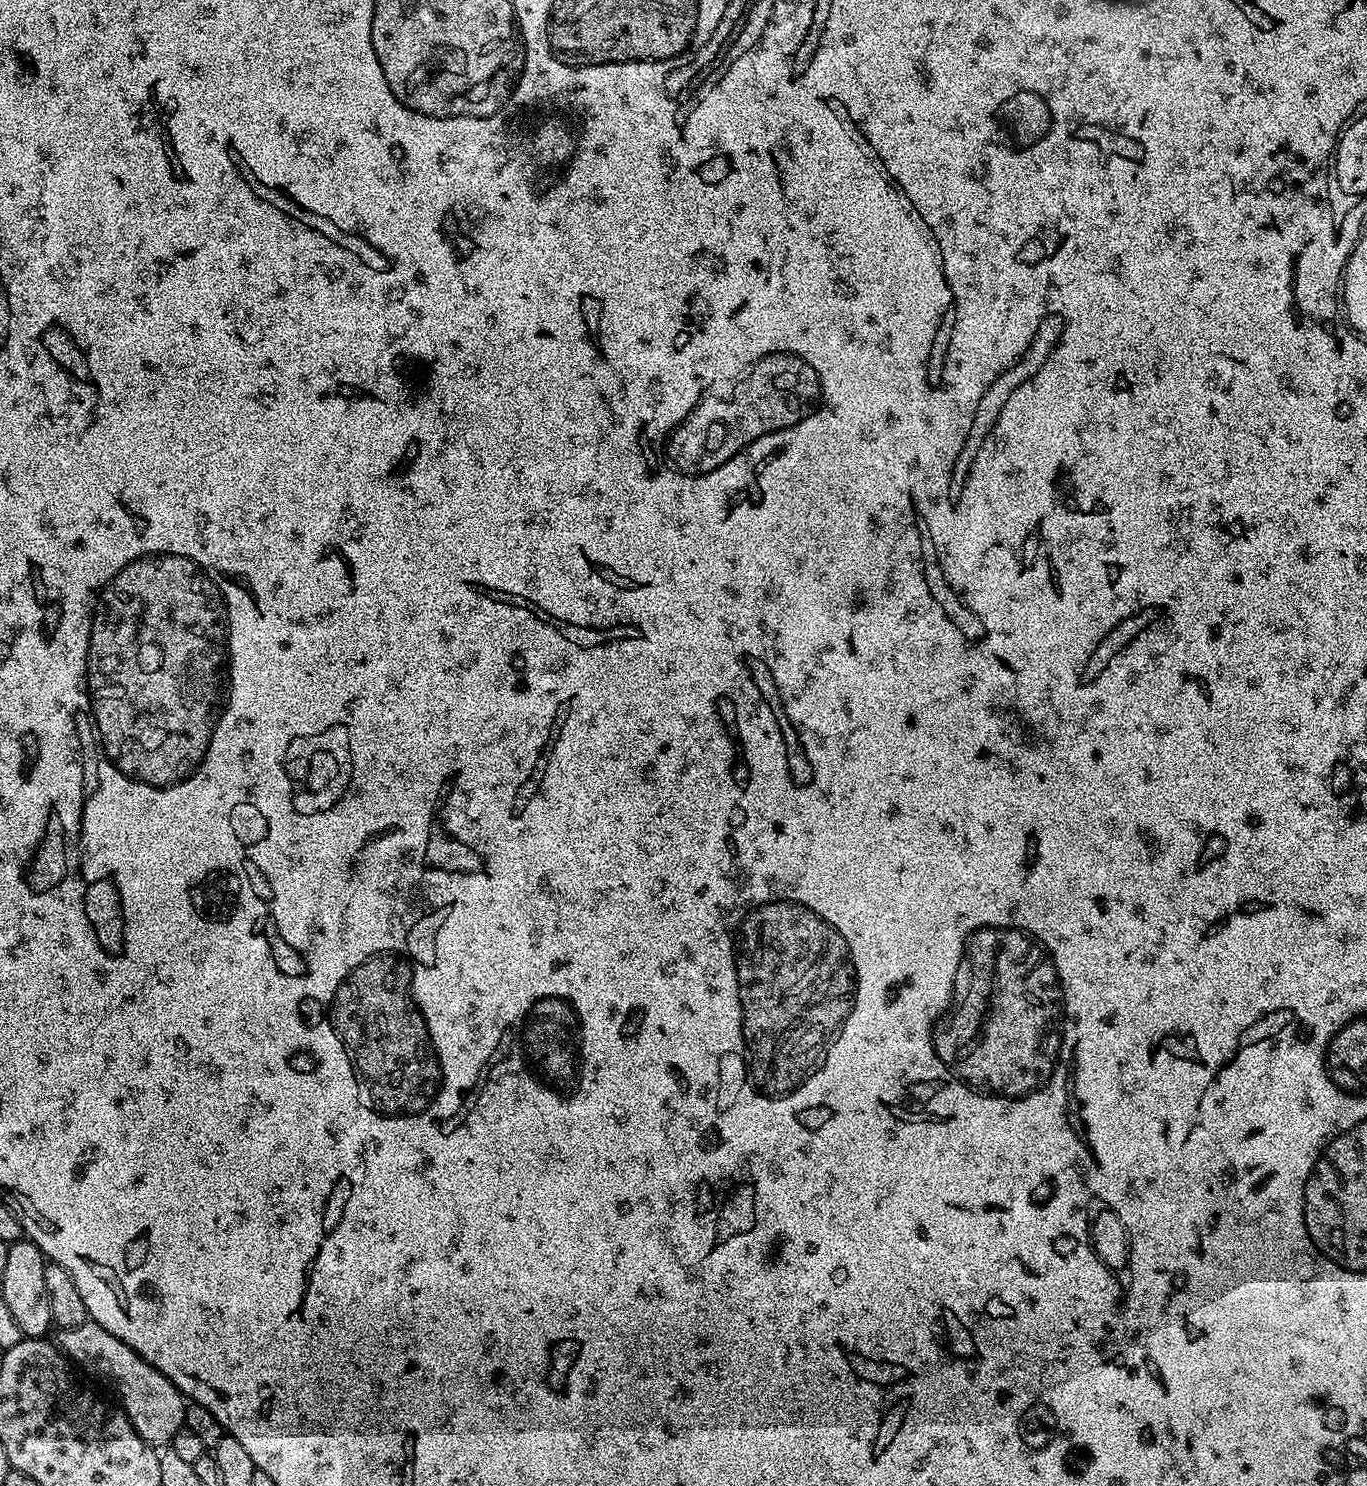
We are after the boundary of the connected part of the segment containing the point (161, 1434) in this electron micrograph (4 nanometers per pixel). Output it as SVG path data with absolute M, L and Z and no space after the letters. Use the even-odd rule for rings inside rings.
M90 1319L82 1326L57 1331L54 1340L77 1369L85 1368L90 1375L105 1380L116 1391L115 1399L119 1407L123 1408L134 1430L138 1430L138 1434L147 1444L171 1445L174 1434L178 1434L178 1430L184 1427L186 1398L172 1385L170 1378L147 1364L137 1352L126 1346L126 1342L114 1338L110 1330L102 1330L102 1326Z

